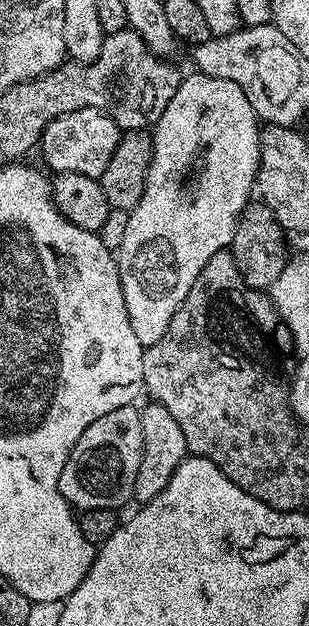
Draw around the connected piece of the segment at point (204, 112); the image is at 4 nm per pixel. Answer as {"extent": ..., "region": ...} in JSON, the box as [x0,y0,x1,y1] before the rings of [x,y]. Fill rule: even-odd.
{"extent":[115,73,261,348],"region":[[[199,73],[185,74],[180,80],[170,105],[151,128],[152,160],[146,177],[142,201],[128,212],[129,220],[119,250],[115,252],[116,264],[122,281],[122,297],[130,317],[130,329],[144,348],[154,345],[170,326],[170,317],[186,301],[190,285],[202,273],[202,265],[214,253],[231,248],[236,222],[244,206],[253,198],[256,170],[260,164],[261,120],[256,118],[246,93],[222,77]]]}

